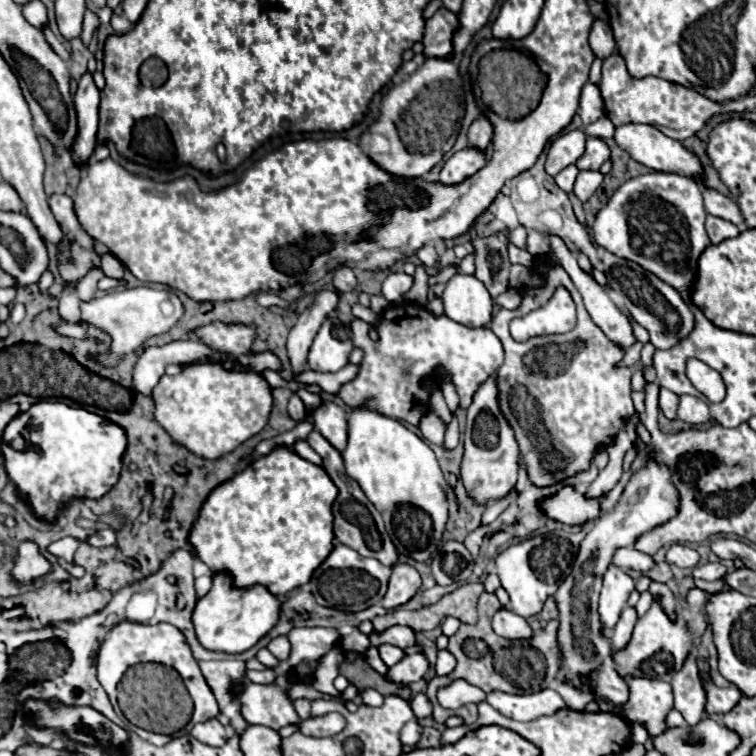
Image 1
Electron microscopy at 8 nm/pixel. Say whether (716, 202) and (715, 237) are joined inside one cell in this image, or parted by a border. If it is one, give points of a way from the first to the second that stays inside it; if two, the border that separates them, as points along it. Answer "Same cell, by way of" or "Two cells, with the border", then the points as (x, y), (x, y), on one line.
Two cells, with the border (707, 214), (714, 215), (714, 217), (720, 217), (720, 219), (730, 221), (730, 223), (734, 223), (734, 225), (737, 225), (742, 228)

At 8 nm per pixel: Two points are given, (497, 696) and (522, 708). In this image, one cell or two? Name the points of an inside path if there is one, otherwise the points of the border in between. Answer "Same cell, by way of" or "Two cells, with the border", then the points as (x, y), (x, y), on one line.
Same cell, by way of (519, 702)

